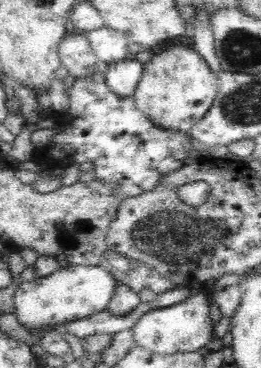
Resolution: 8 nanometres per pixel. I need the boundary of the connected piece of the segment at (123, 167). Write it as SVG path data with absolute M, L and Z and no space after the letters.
M103 70L92 73L86 79L76 80L70 89L67 88L66 94L70 100L68 114L53 114L57 121L55 126L37 130L29 137L35 146L32 161L41 162L47 167L91 162L94 165L92 170L95 172L95 180L109 182L115 192L121 192L123 196L130 198L153 189L163 174L178 170L189 156L196 154L189 140L191 135L153 125L137 108L133 96L121 97L109 89Z

